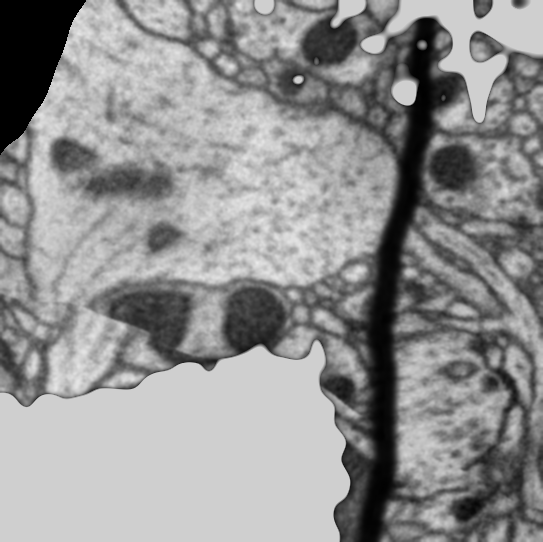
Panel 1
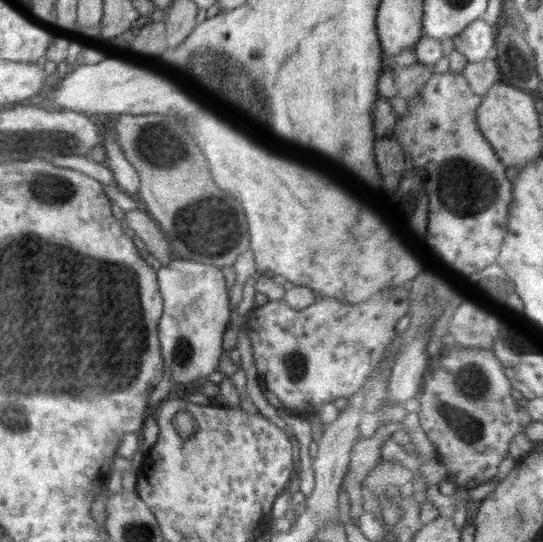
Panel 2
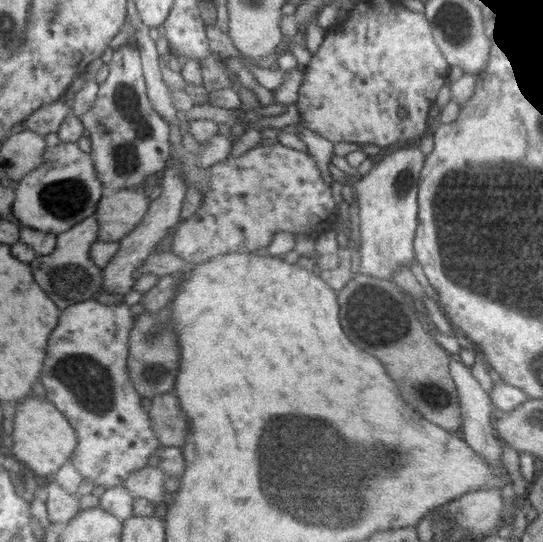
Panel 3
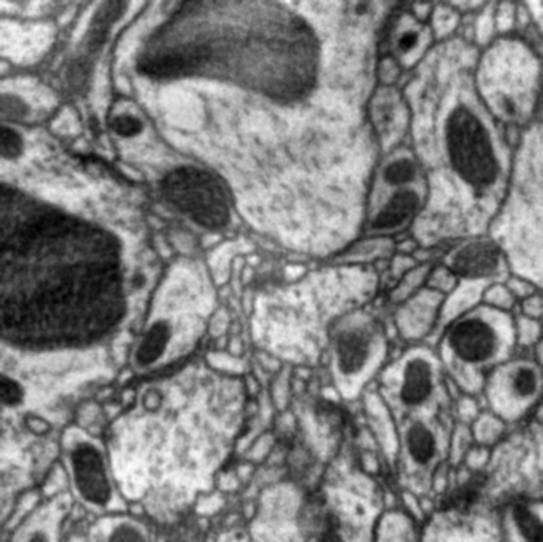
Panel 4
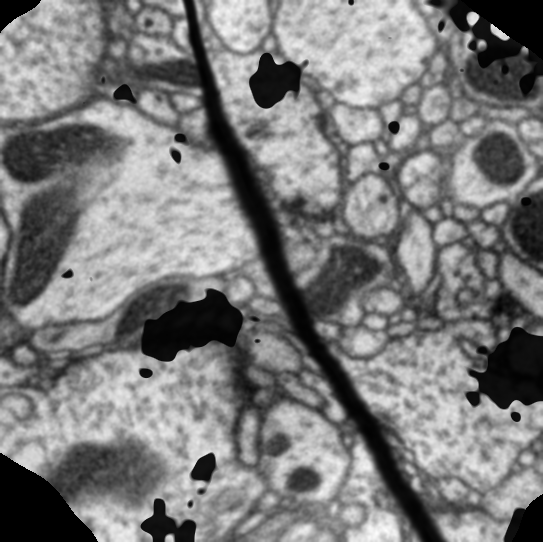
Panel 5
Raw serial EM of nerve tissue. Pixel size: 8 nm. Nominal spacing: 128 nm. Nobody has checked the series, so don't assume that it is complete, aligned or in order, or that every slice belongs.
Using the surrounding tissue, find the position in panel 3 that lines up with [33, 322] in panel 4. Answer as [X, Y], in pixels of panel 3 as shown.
[513, 203]

